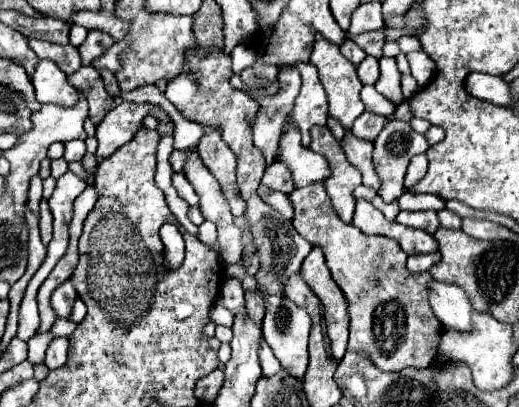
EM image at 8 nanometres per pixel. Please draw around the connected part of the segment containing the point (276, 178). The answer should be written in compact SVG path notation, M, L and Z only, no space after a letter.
M272 162L270 166L266 166L266 172L262 176L262 184L272 190L280 190L284 194L290 194L294 190L292 176L282 162Z

